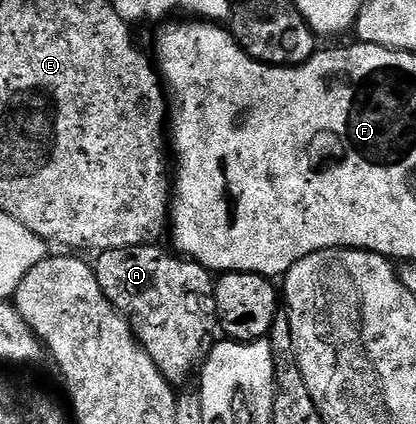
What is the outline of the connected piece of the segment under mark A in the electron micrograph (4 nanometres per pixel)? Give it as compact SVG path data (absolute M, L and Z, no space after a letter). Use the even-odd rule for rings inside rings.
M162 245L104 251L97 256L98 263L93 264L93 269L104 297L108 297L112 306L128 321L138 344L146 350L148 357L152 357L156 369L160 369L160 373L171 385L179 385L188 382L190 374L199 370L211 346L210 334L216 331L218 322L214 300L216 279L207 267L202 267L189 257L179 257L167 251Z

